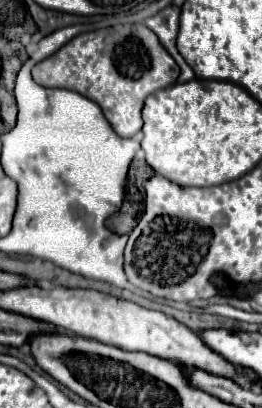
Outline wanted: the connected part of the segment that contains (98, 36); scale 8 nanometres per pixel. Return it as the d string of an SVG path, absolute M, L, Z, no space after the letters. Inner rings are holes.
M142 23L80 33L32 69L32 77L38 85L70 89L98 103L120 137L132 137L142 129L140 113L146 97L158 89L174 85L178 75L180 67L176 61L158 41L156 33Z

